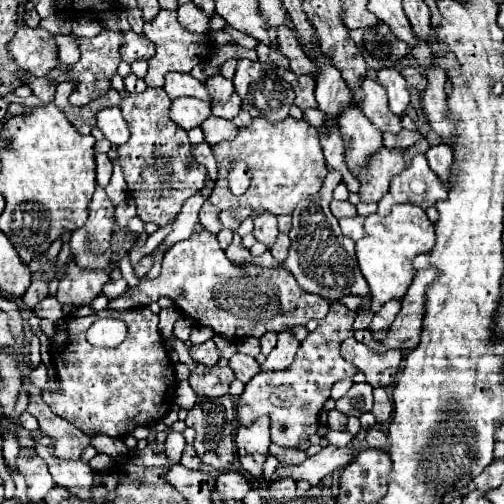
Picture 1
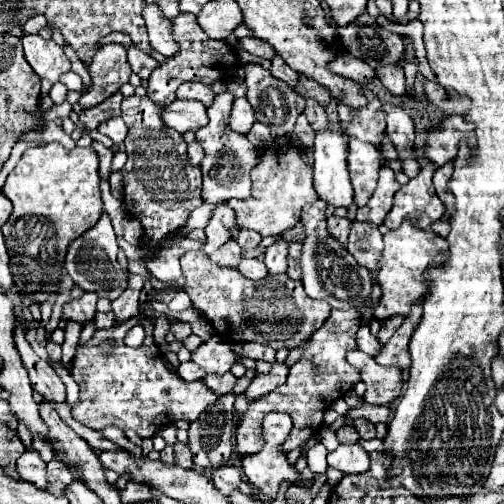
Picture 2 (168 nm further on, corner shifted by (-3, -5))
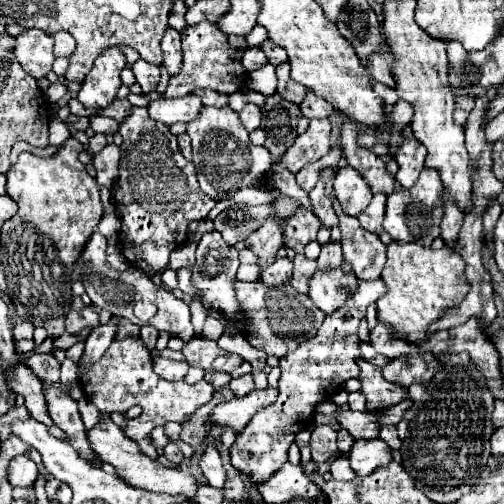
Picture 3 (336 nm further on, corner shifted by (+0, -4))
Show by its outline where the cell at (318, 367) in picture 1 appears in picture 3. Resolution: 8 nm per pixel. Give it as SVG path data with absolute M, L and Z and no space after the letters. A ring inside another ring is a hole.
M382 279L376 281L360 281L354 295L344 303L344 307L336 309L332 315L326 315L318 335L314 339L306 339L294 351L286 353L280 359L280 387L278 399L270 407L260 409L248 427L236 437L234 445L230 447L232 467L242 471L250 485L264 483L288 461L288 447L294 441L294 435L314 417L314 407L322 399L330 399L334 393L340 391L342 383L352 377L358 377L356 359L360 359L360 339L358 339L358 325L366 315L366 307L378 301L386 293L386 285Z

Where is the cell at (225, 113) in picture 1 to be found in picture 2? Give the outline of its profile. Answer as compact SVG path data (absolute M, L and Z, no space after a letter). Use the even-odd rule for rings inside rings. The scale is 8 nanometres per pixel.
M237 98L233 102L233 110L229 116L229 128L235 132L241 132L241 134L247 134L249 128L253 126L253 122L255 122L255 112L253 112L251 104L247 102L247 98Z

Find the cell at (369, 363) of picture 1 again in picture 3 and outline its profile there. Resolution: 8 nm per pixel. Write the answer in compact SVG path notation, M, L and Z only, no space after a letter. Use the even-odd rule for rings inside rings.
M358 359L360 367L360 393L366 397L366 409L368 411L384 411L400 401L408 399L408 391L396 383L390 383L382 377L382 369Z

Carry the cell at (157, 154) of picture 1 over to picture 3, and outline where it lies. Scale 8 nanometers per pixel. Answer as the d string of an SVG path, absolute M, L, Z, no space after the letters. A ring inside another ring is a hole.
M134 107L128 119L120 123L120 135L124 143L114 201L122 219L122 255L132 267L152 277L168 265L172 249L188 239L188 225L206 219L216 201L200 191L194 165L184 159L170 129L150 119L148 109Z

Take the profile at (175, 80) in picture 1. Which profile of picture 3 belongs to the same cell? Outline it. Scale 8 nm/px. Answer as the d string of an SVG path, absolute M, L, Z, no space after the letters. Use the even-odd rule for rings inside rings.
M196 89L194 95L198 95L204 105L212 105L212 107L226 107L228 105L228 95L222 95L212 89Z

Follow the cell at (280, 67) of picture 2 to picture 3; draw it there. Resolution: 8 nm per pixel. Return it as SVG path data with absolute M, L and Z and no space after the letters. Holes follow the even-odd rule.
M288 63L278 65L278 67L276 67L276 75L278 75L278 89L276 89L276 93L278 93L284 101L290 101L290 103L300 105L300 103L304 101L306 89L300 87L296 81L290 79L290 65L288 65Z

